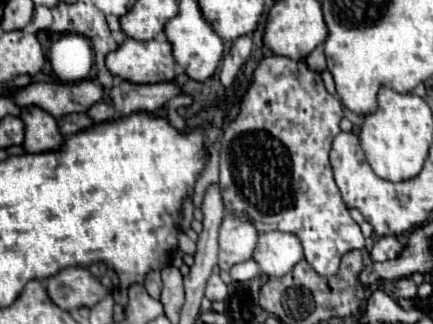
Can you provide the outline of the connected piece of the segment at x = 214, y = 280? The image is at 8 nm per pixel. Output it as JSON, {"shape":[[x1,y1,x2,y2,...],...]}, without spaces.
{"shape":[[211,274,209,282,207,282,205,296,207,296,209,300,225,300,225,298,227,298,227,286,225,286,225,282,219,278,219,274]]}

